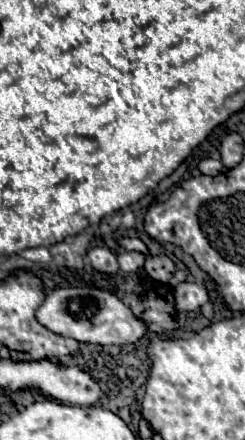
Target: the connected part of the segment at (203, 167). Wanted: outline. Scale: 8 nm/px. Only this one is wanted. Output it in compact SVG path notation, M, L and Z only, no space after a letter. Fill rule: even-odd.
M202 159L202 161L198 163L198 169L200 169L204 175L210 175L210 177L216 177L216 175L220 175L220 173L226 171L224 165L220 165L220 161L216 161L216 159Z

